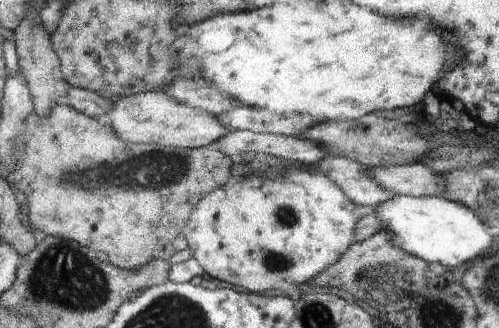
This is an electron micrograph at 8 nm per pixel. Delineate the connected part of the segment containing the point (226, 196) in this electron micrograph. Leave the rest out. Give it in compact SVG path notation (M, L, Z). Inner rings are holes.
M296 162L292 166L276 178L264 178L258 173L242 177L235 184L217 188L199 202L192 213L187 237L194 256L211 276L259 295L282 294L282 288L290 284L307 289L316 275L334 266L350 250L359 219L356 205L325 174Z

